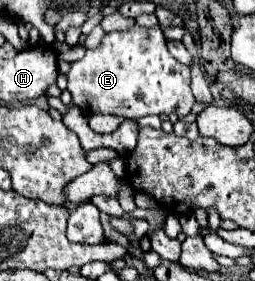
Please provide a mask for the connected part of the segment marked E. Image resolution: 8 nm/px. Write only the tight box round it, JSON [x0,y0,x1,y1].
[68,26,196,118]

